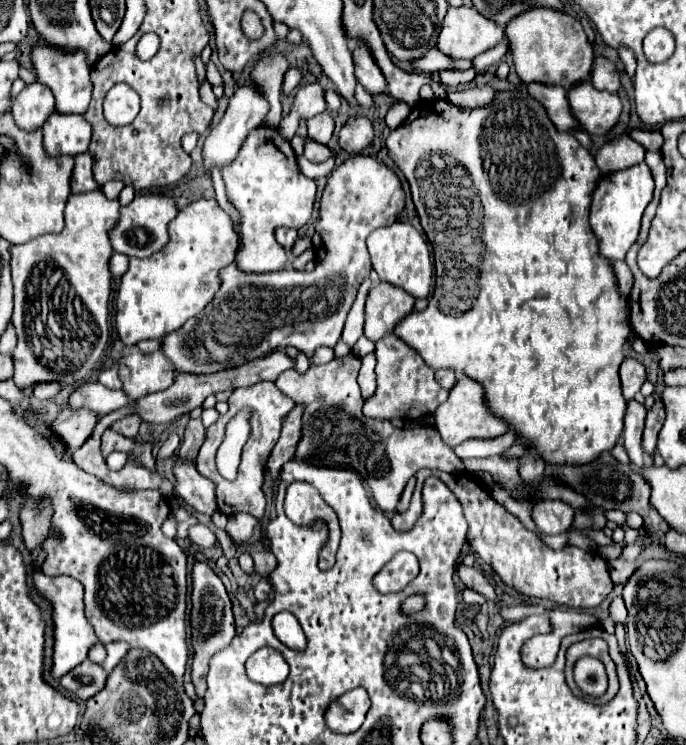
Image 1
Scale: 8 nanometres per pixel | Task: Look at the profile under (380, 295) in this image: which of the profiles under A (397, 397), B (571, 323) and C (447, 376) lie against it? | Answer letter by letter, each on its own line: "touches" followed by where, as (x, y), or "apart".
A: touches (384, 335)
B: touches (402, 319)
C: apart

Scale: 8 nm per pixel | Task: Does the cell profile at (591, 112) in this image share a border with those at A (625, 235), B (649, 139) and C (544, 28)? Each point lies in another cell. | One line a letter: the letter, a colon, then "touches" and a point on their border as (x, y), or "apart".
A: apart
B: apart
C: touches (579, 84)

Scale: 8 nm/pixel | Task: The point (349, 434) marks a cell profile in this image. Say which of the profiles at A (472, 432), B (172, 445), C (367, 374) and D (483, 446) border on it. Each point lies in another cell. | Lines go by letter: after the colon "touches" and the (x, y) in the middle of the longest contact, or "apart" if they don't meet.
A: touches (442, 439)
B: apart
C: touches (357, 380)
D: touches (456, 455)

